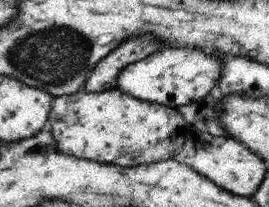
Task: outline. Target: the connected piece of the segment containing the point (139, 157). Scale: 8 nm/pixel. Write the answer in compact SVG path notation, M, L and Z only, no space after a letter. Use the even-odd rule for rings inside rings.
M117 87L102 93L83 89L74 95L58 97L51 113L50 129L58 142L58 148L71 153L71 156L132 167L173 159L183 148L187 123L178 109L139 100Z

